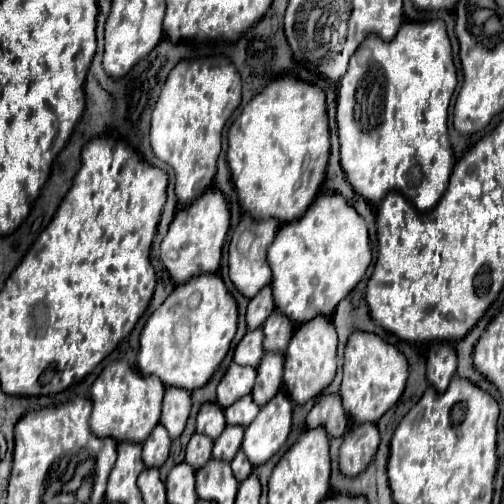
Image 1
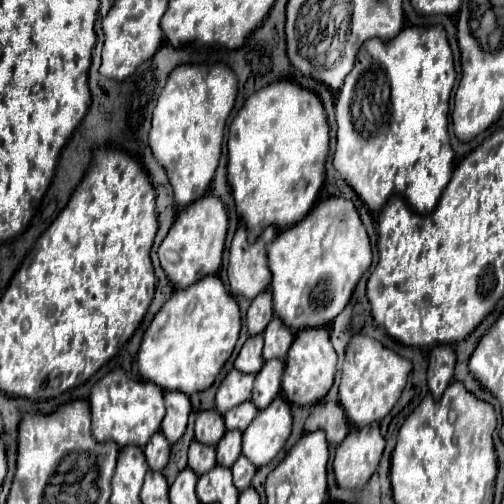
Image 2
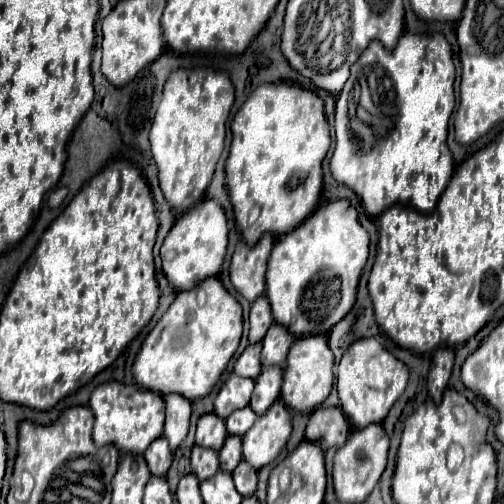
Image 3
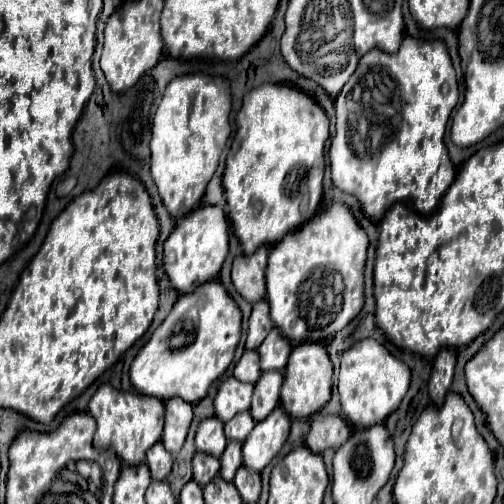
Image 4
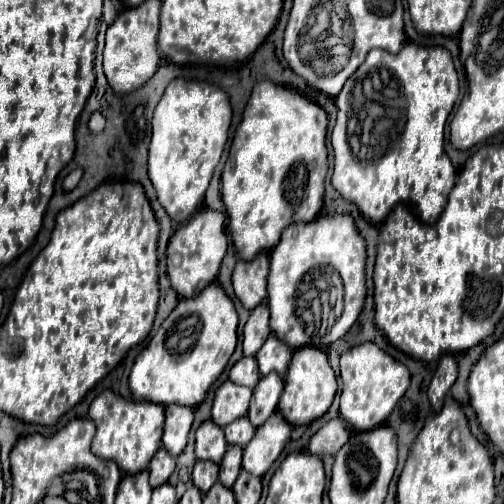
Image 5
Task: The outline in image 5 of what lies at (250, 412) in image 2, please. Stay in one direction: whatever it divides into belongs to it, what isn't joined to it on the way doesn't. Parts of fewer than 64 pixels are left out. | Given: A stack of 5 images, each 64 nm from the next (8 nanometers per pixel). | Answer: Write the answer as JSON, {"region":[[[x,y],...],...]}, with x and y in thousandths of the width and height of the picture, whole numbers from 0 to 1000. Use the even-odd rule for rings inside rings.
{"region":[[[480,825],[476,833],[464,833],[456,837],[452,845],[444,845],[444,857],[448,857],[448,873],[456,881],[472,881],[472,885],[488,885],[500,869],[508,849],[500,849],[496,833],[488,825]]]}

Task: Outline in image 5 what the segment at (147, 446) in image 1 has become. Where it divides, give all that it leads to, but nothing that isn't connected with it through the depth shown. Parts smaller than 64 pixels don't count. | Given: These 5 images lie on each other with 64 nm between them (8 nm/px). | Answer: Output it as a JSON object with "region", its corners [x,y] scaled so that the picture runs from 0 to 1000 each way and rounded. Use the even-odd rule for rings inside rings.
{"region":[[[313,889],[294,921],[298,964],[317,964],[317,960],[333,956],[341,933],[345,933],[345,905],[337,905],[325,889]]]}

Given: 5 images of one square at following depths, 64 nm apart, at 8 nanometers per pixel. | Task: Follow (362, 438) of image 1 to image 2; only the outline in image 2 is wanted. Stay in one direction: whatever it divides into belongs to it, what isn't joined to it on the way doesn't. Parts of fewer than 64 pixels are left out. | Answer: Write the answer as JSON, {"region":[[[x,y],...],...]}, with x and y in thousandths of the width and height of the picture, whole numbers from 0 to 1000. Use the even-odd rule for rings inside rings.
{"region":[[[750,841],[698,849],[667,893],[663,937],[683,968],[718,968],[746,937],[762,893],[762,869]]]}

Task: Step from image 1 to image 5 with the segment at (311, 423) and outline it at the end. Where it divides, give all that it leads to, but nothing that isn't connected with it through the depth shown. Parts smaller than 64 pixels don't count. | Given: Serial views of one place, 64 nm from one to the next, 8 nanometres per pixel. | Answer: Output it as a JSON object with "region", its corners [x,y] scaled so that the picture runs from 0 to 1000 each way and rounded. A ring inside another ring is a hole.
{"region":[[[659,829],[651,833],[611,877],[611,897],[619,905],[639,905],[639,901],[667,901],[694,869],[694,857],[683,841],[679,829]]]}

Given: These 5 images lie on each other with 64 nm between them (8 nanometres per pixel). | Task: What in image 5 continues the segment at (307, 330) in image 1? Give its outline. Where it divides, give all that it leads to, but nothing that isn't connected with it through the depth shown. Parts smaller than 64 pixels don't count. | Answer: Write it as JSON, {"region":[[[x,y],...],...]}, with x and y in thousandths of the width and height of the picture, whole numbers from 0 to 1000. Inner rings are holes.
{"region":[[[591,690],[575,714],[563,778],[552,798],[552,813],[575,841],[611,841],[635,829],[659,802],[667,782],[667,746],[651,718],[651,706],[635,690]]]}

